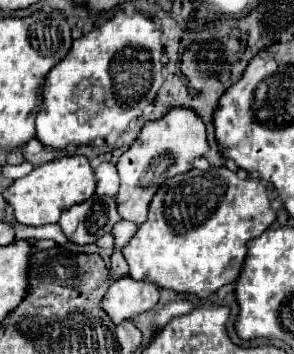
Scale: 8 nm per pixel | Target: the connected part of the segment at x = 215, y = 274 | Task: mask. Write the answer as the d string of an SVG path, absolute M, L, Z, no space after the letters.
M208 168L208 170L188 170L162 184L154 198L150 200L148 218L138 226L138 232L122 248L122 254L130 266L130 276L134 280L146 280L158 288L174 290L176 294L192 294L196 298L208 298L220 286L232 284L246 258L246 244L260 236L272 222L276 212L270 208L268 190L252 178L240 178L228 168Z

